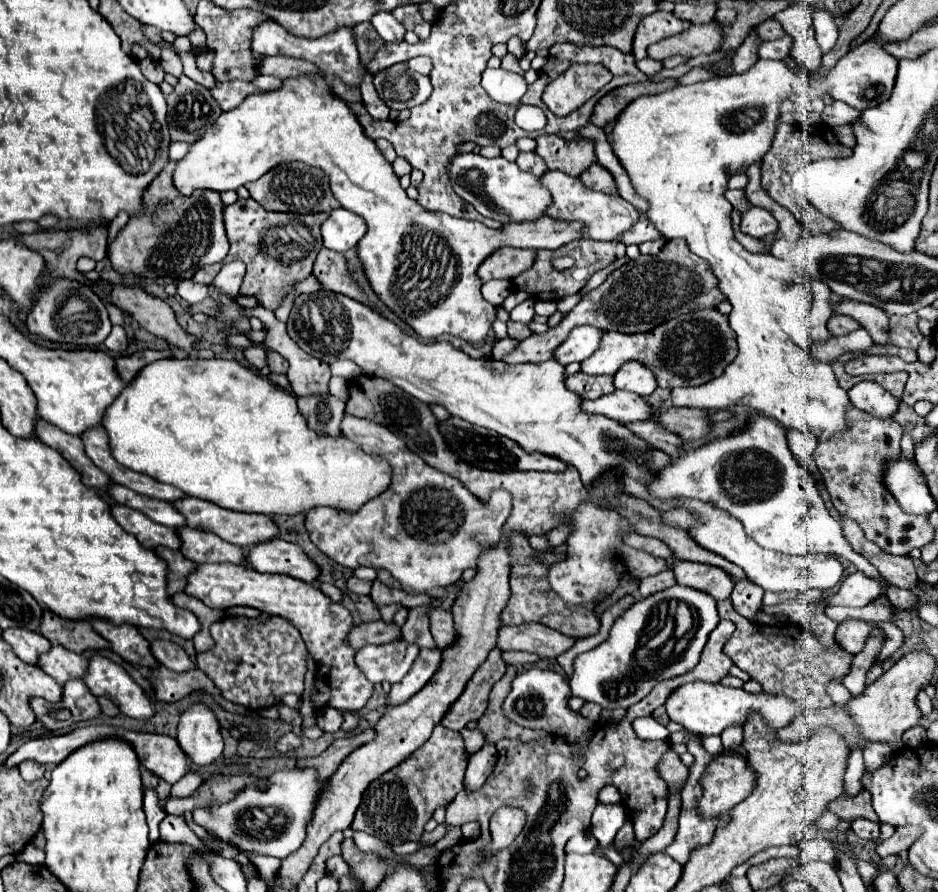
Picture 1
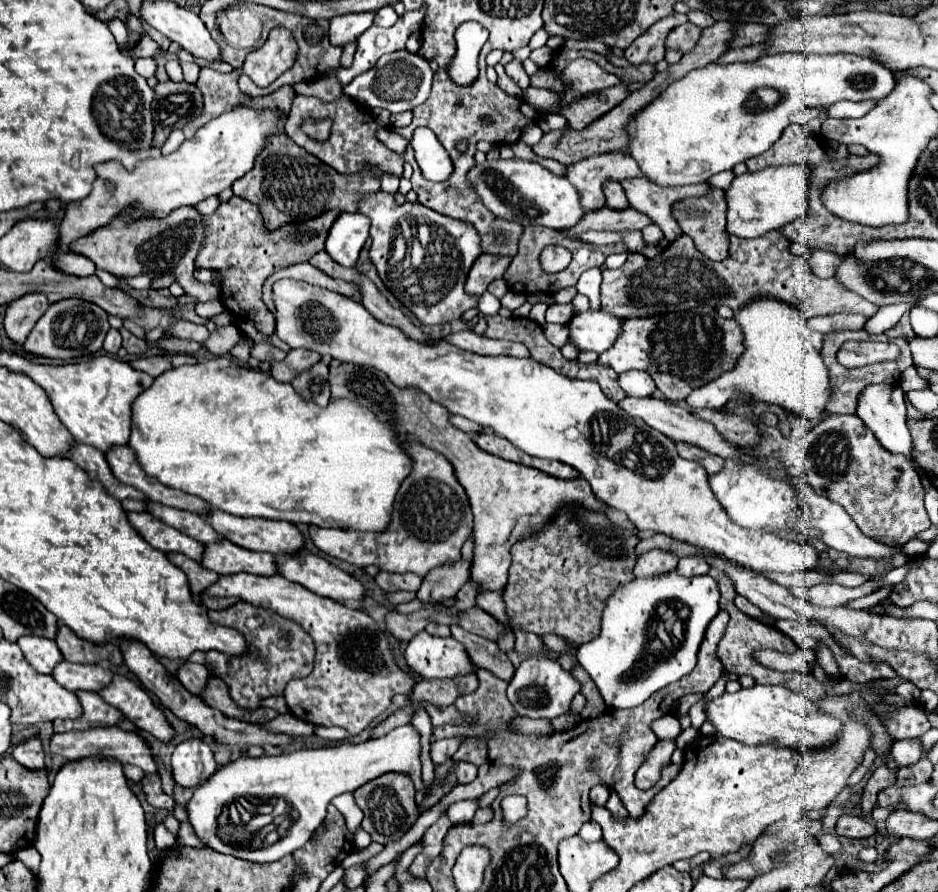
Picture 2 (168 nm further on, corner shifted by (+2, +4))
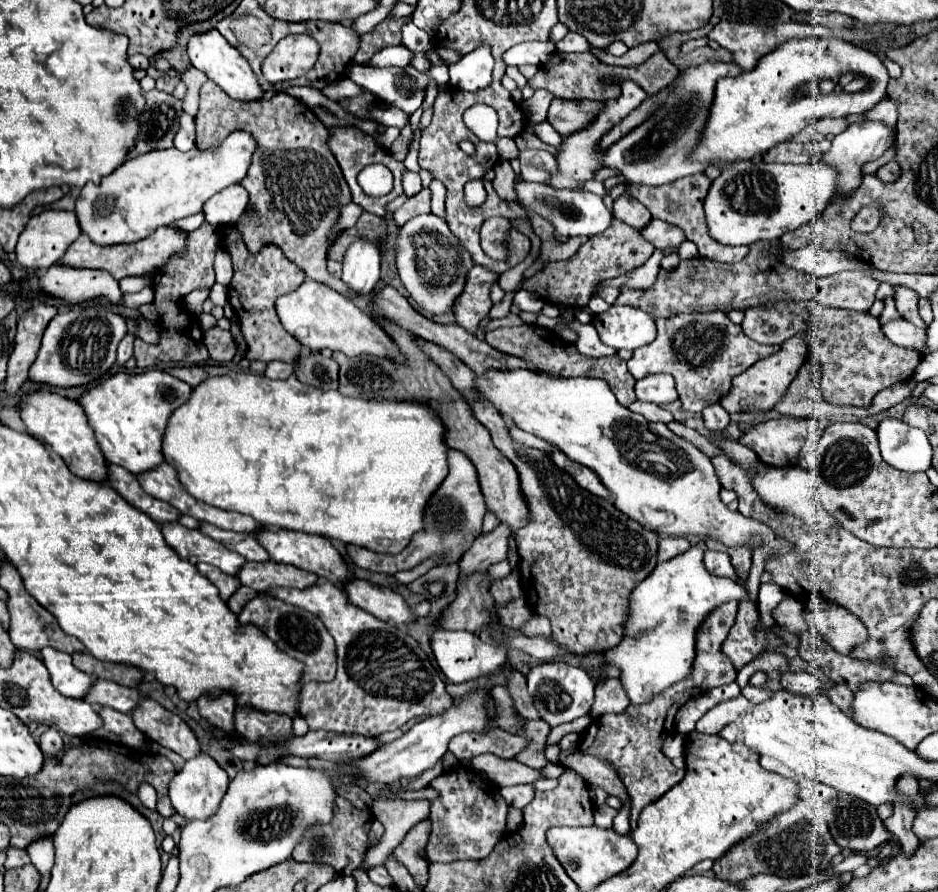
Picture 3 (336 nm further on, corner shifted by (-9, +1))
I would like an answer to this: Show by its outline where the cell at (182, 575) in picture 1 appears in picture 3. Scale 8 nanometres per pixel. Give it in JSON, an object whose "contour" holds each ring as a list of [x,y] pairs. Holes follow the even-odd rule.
{"contour":[[[199,563],[197,565],[197,569],[201,571],[201,575],[205,575],[217,589],[219,589],[219,593],[221,593],[221,599],[223,601],[227,601],[237,589],[239,589],[239,579],[237,577],[233,577],[233,575],[225,575],[223,571],[219,571],[217,567],[213,567],[213,565],[205,565],[205,563]]]}

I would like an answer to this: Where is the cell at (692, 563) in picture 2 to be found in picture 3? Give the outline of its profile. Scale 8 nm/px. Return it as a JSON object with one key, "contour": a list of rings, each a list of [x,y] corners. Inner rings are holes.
{"contour":[[[707,549],[703,563],[705,563],[705,569],[707,569],[711,575],[715,575],[715,577],[727,577],[727,579],[739,583],[739,581],[737,581],[737,571],[733,569],[729,555]]]}

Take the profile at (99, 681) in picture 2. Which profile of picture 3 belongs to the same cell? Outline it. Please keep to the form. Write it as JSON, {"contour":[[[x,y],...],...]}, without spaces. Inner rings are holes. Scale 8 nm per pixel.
{"contour":[[[97,679],[95,687],[91,687],[89,695],[87,695],[87,703],[91,703],[93,707],[111,707],[115,711],[121,713],[131,713],[139,707],[139,691],[137,691],[137,699],[129,699],[131,697],[131,689],[121,687],[113,681],[105,681],[105,679]]]}

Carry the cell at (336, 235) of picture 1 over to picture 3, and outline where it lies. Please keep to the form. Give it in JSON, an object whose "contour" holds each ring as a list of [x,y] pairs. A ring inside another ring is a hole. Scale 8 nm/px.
{"contour":[[[363,239],[351,243],[343,261],[341,279],[355,297],[369,295],[379,281],[379,249]]]}

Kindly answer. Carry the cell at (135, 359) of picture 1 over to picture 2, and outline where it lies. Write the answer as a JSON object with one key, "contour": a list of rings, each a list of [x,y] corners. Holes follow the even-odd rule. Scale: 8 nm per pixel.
{"contour":[[[158,354],[158,356],[140,356],[136,360],[130,360],[130,366],[140,372],[146,372],[150,376],[158,376],[158,374],[170,370],[172,362],[170,362],[168,354]]]}

